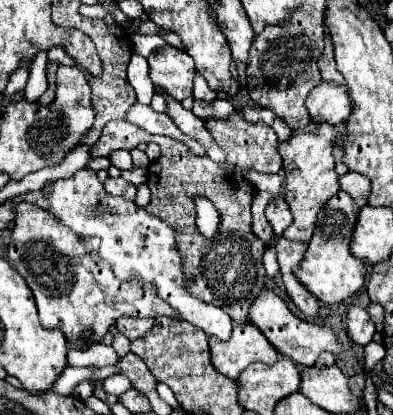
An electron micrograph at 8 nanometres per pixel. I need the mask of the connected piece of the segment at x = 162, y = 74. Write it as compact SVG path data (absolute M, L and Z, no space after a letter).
M163 47L149 55L151 81L163 87L173 99L183 101L193 93L195 63L185 51L175 47Z

